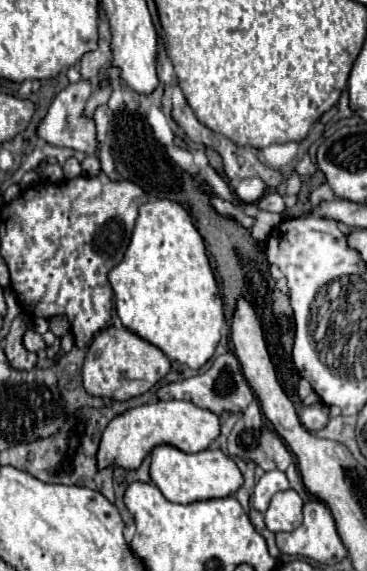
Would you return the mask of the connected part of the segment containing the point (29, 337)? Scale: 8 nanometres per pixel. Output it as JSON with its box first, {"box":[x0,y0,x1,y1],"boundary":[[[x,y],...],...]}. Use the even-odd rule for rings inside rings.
{"box":[22,329,46,351],"boundary":[[[28,329],[28,331],[24,333],[22,343],[24,343],[24,347],[26,347],[28,351],[40,351],[40,349],[44,349],[44,347],[46,347],[46,345],[44,345],[44,341],[42,341],[42,335],[40,335],[40,333],[36,333],[34,329]]]}

